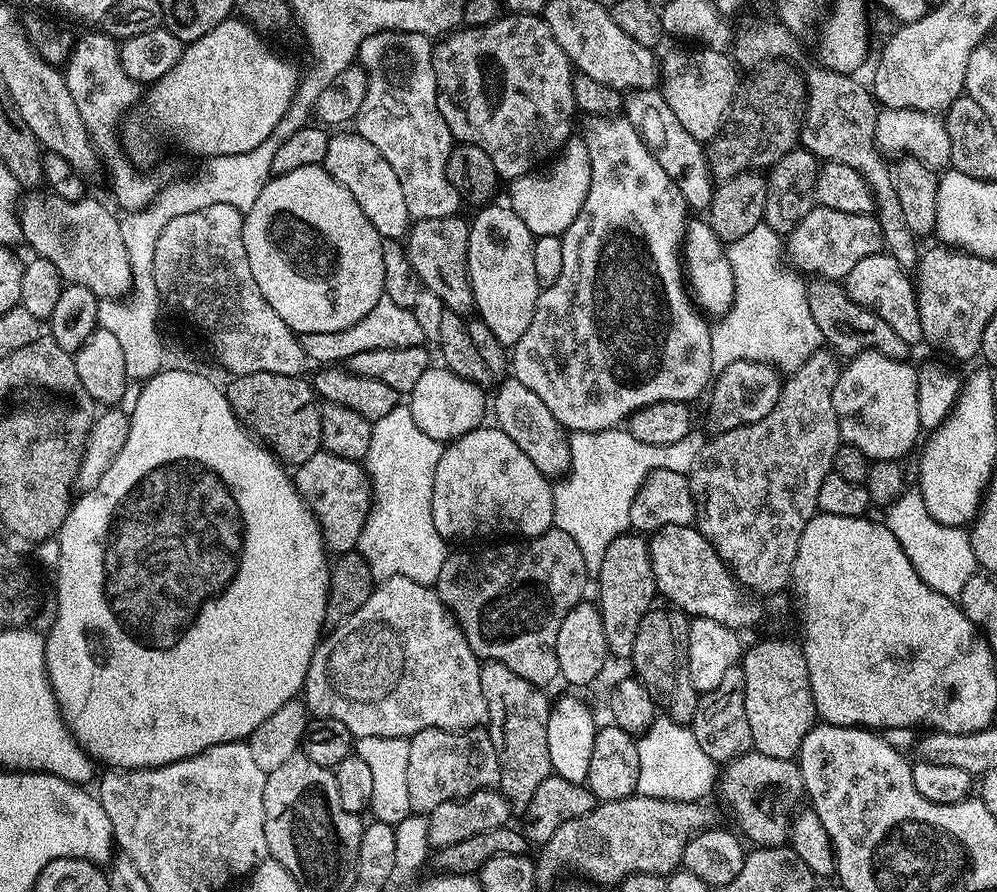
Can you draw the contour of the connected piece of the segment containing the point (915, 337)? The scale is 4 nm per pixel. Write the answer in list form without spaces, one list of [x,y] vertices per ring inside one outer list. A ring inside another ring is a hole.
[[[884,254],[879,258],[858,262],[858,266],[854,266],[854,270],[850,270],[850,274],[844,277],[842,287],[855,304],[863,304],[865,308],[877,312],[898,333],[902,342],[916,346],[923,341],[913,277],[892,255]]]

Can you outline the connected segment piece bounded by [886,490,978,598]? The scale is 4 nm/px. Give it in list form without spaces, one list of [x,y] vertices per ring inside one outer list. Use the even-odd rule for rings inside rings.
[[[905,490],[887,509],[886,516],[888,528],[904,547],[921,578],[944,596],[959,597],[962,586],[978,570],[971,535],[963,527],[951,528],[937,522],[930,510],[926,510],[926,502],[918,490]]]

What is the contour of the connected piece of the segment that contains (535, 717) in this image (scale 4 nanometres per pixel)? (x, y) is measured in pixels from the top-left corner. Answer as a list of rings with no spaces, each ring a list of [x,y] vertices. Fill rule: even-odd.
[[[484,662],[480,666],[482,678],[482,698],[488,703],[486,731],[496,751],[496,763],[499,768],[499,792],[508,801],[512,810],[523,810],[530,806],[538,786],[553,775],[550,760],[550,747],[547,745],[547,722],[550,698],[543,687],[526,682],[510,666],[495,662]]]

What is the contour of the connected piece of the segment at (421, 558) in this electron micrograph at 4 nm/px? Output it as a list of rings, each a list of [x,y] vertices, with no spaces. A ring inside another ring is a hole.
[[[400,403],[397,408],[390,410],[390,414],[386,414],[386,418],[374,421],[369,446],[362,461],[362,467],[370,481],[371,504],[358,545],[361,558],[370,566],[373,581],[381,582],[395,576],[405,576],[419,584],[435,585],[442,570],[442,562],[450,551],[449,545],[440,537],[438,530],[434,530],[432,513],[434,470],[438,466],[438,458],[442,458],[443,453],[441,441],[418,430],[412,417],[412,409],[407,403]]]

